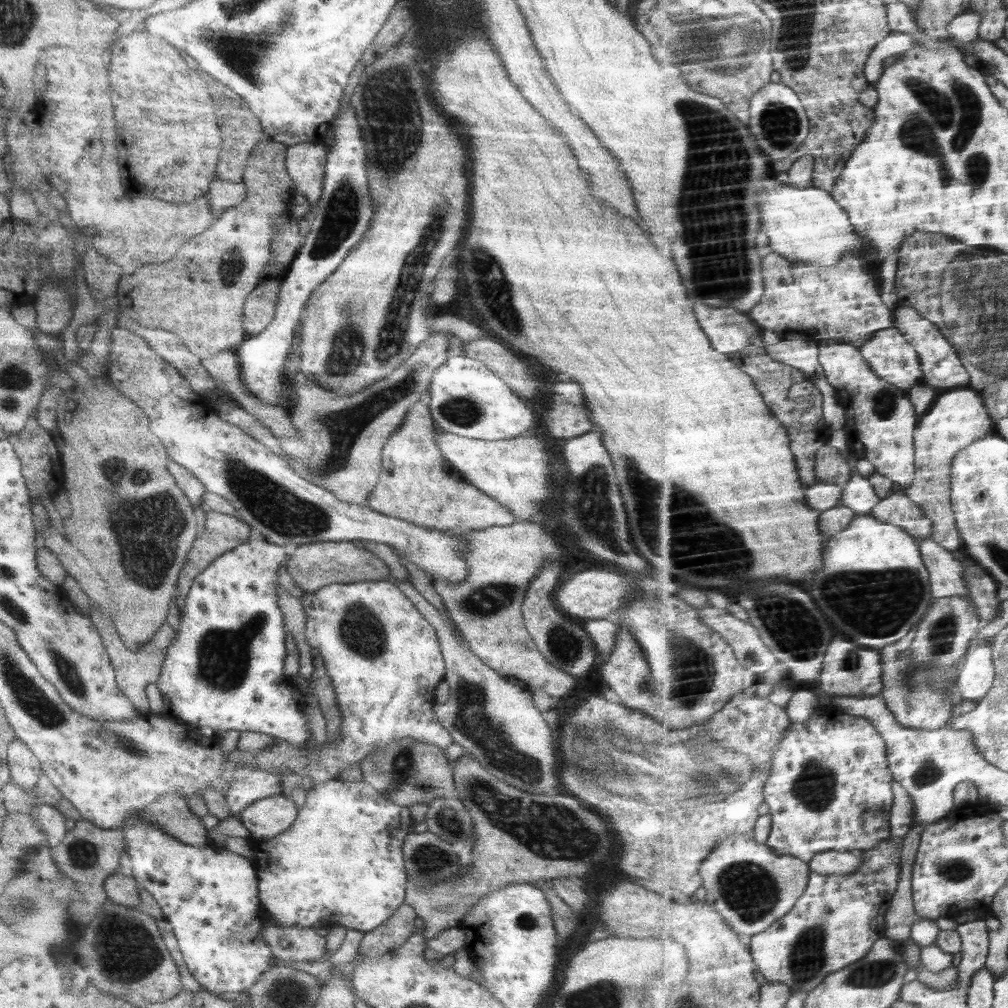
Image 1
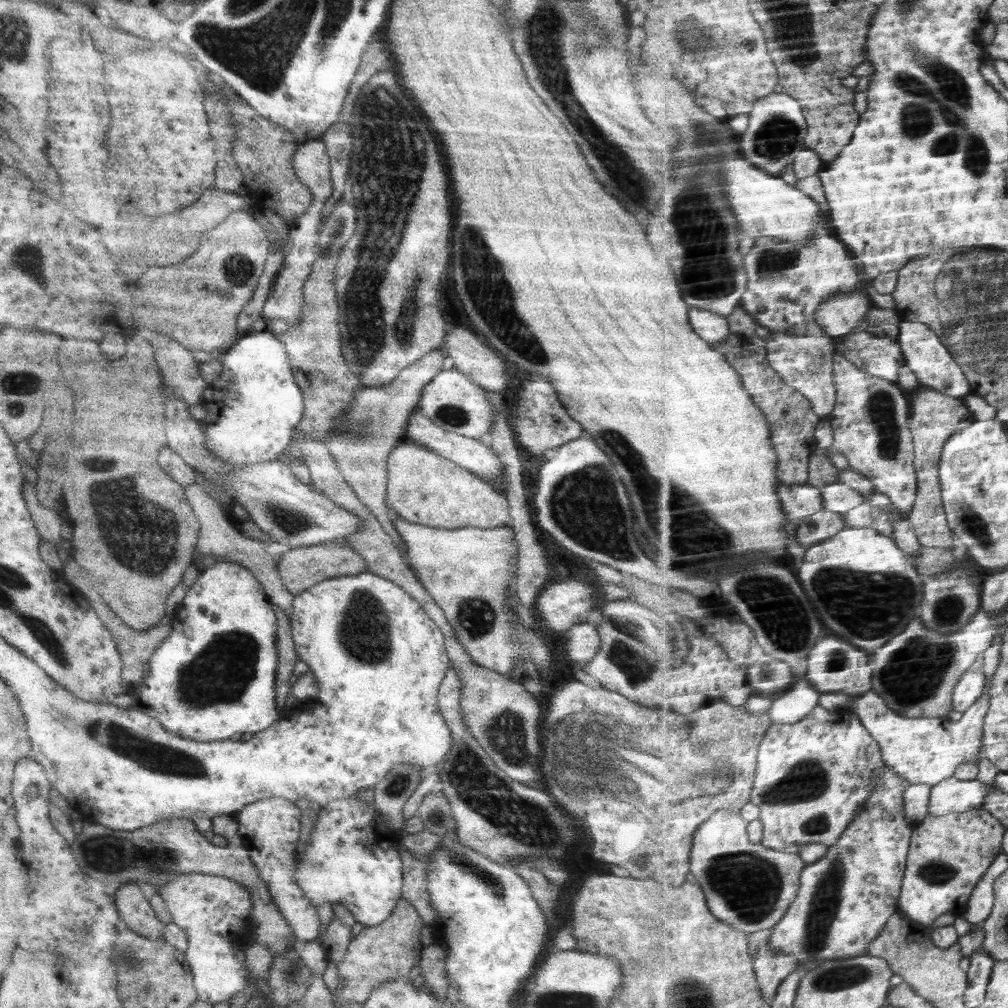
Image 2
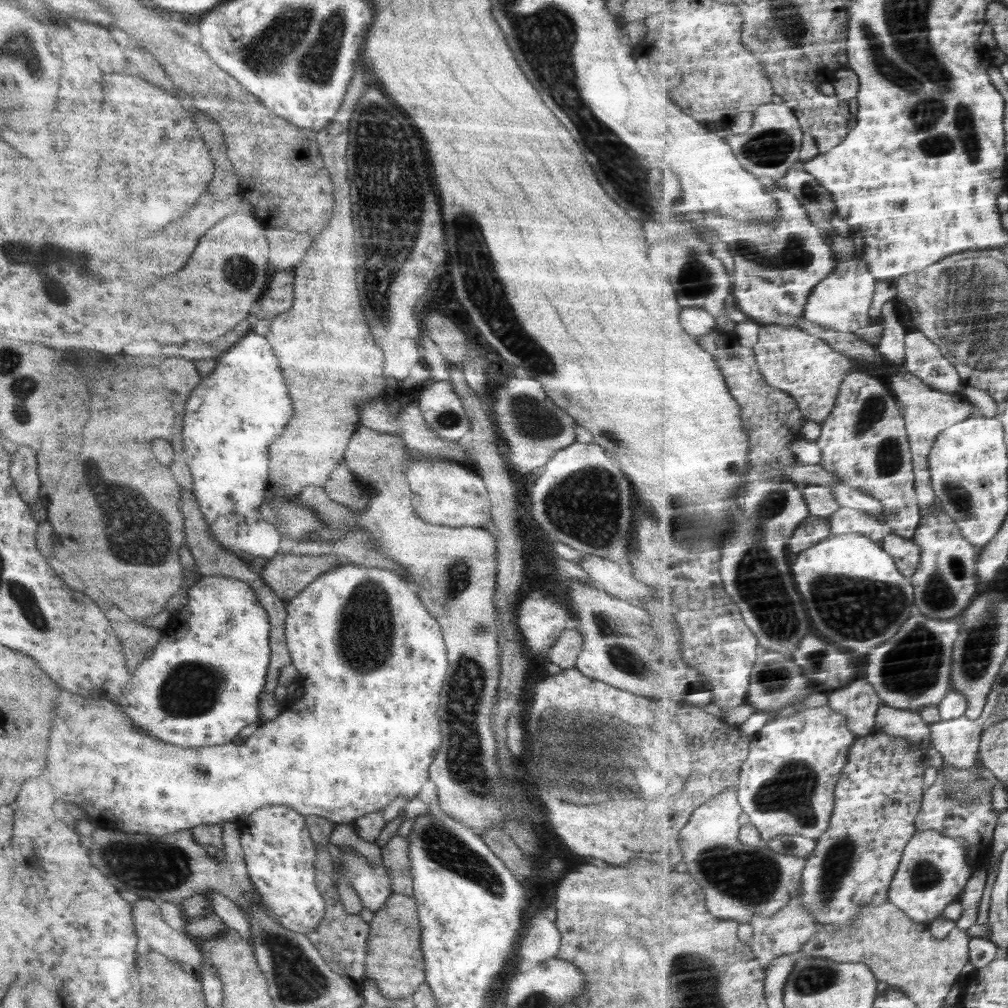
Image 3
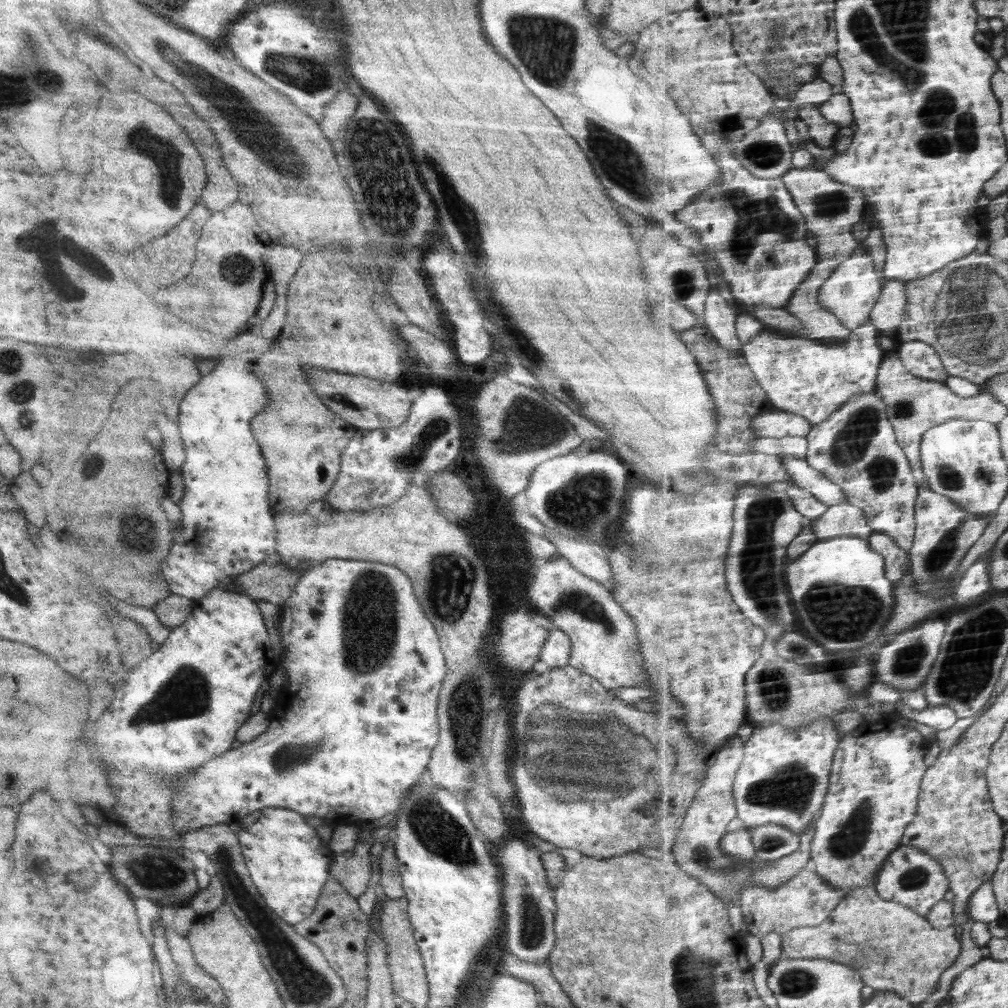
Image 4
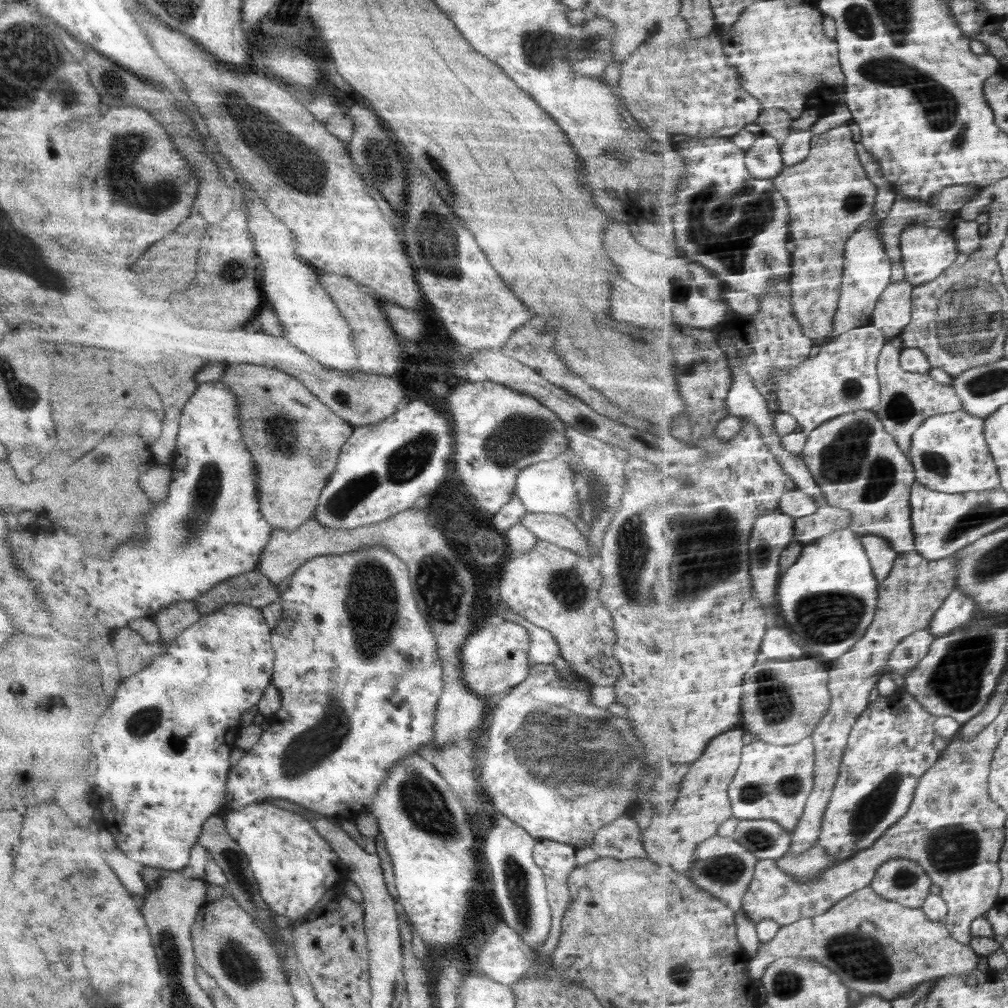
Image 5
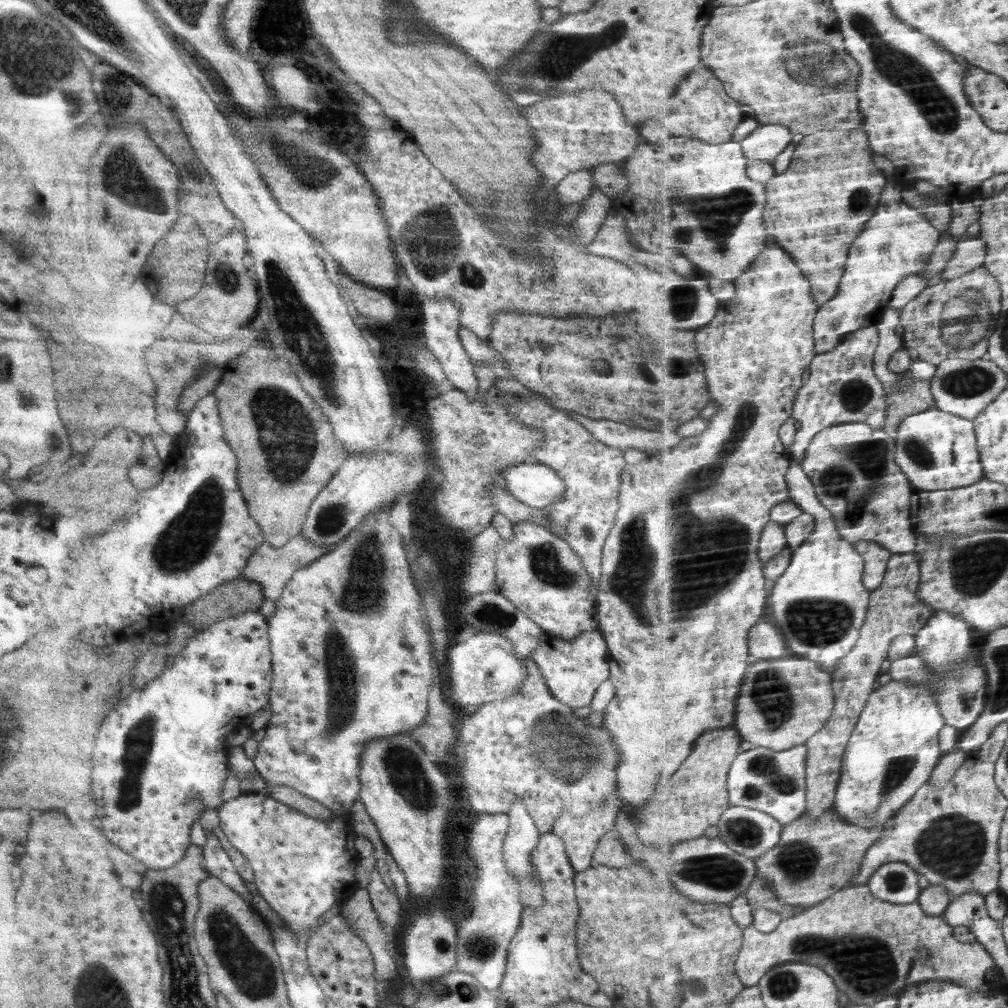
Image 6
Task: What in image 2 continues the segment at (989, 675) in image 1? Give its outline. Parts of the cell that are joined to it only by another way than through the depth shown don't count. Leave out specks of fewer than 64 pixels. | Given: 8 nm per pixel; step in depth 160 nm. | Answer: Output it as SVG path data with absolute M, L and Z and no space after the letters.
M981 663L974 666L958 683L954 695L955 704L953 710L957 710L964 714L965 711L976 705L981 696L985 693L985 688L988 686L988 682L988 674L983 670Z

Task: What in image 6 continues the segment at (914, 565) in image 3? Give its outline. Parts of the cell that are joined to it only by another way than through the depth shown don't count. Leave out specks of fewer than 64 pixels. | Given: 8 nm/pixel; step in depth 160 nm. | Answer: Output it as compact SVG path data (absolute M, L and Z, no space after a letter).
M860 541L856 543L856 547L865 555L868 563L866 565L865 585L872 591L878 590L885 581L893 551L874 541Z

